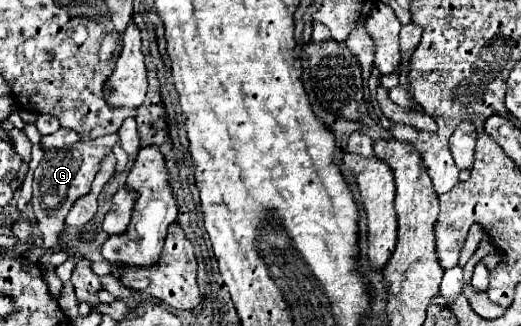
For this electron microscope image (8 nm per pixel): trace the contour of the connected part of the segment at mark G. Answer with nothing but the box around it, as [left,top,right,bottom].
[31,134,119,248]

